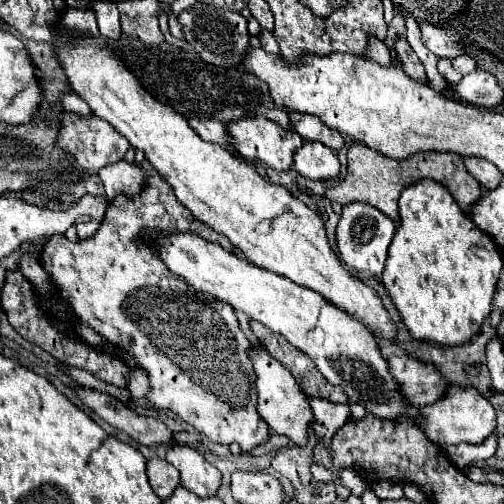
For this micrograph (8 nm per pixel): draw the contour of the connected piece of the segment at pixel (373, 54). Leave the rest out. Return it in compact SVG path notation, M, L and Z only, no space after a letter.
M373 40L367 52L369 52L369 58L371 58L371 60L375 60L375 62L379 62L379 64L383 64L383 66L385 66L385 64L389 66L389 64L393 62L391 50L389 50L383 42L379 42L379 40Z

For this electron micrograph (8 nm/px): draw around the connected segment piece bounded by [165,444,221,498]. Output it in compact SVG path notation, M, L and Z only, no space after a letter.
M173 444L167 448L165 460L181 472L181 486L185 486L187 490L205 498L217 494L221 474L197 450L185 444Z

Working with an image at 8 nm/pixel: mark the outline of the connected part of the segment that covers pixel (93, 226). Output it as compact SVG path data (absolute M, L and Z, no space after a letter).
M89 220L89 222L75 224L75 228L77 228L77 232L79 232L79 238L83 240L83 238L91 238L91 236L95 234L95 230L99 228L99 222L93 222L93 220Z

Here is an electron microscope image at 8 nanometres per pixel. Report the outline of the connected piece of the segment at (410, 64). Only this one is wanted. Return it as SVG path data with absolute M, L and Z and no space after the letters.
M399 40L399 42L397 42L395 54L397 54L399 62L401 62L401 68L403 68L409 76L413 76L415 80L425 82L425 70L423 70L423 64L421 64L421 60L417 58L417 54L411 50L411 46L409 46L405 40Z

